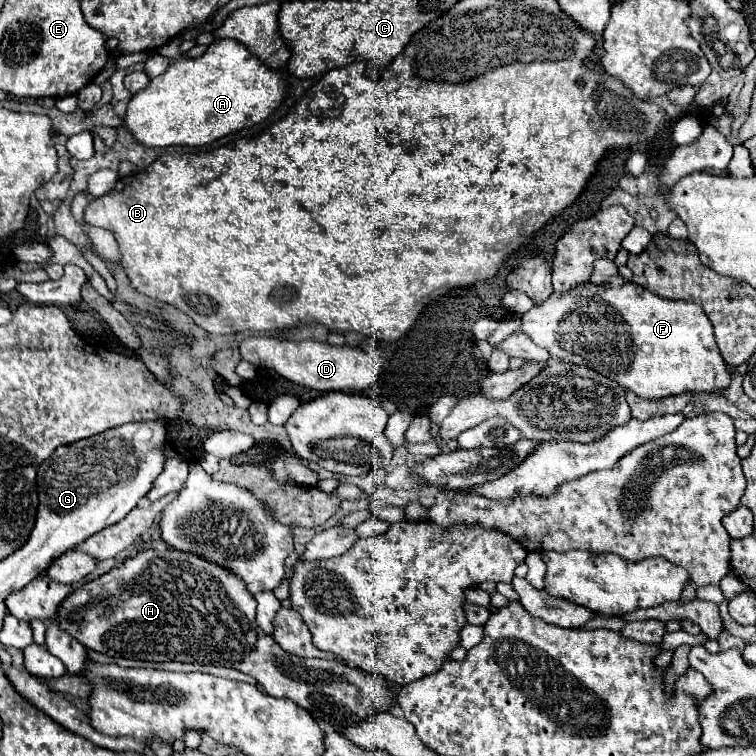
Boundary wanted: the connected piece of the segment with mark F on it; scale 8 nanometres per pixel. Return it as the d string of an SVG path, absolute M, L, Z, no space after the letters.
M582 282L572 290L558 294L552 292L548 302L530 308L522 316L524 334L532 338L538 346L546 348L550 356L570 360L570 362L584 362L592 370L616 380L622 388L636 392L640 398L664 398L676 396L684 392L714 392L726 388L730 382L730 372L720 356L720 350L714 340L712 324L708 316L696 306L694 302L680 302L680 300L664 300L632 282L624 282L614 290L608 284L592 284Z

